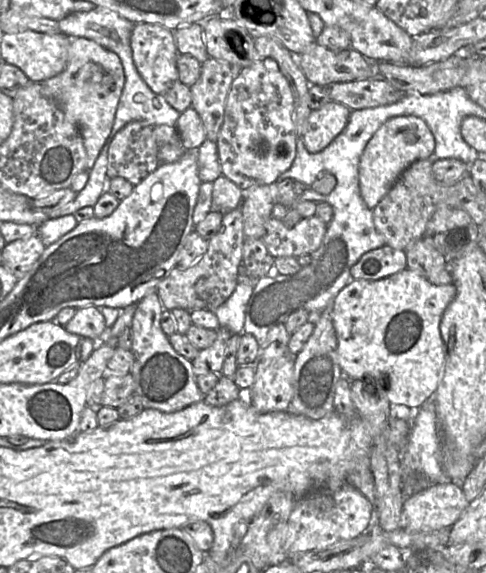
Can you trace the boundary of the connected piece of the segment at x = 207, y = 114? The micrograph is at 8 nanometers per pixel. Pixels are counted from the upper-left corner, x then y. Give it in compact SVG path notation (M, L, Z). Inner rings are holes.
M209 57L201 63L201 75L190 87L191 107L199 114L208 140L217 143L234 76L231 65Z

